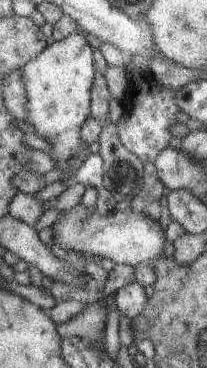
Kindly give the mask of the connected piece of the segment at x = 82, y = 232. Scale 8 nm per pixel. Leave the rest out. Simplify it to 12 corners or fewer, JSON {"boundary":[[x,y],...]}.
{"boundary":[[80,202],[52,228],[66,250],[133,267],[170,246],[132,209],[90,215]]}

